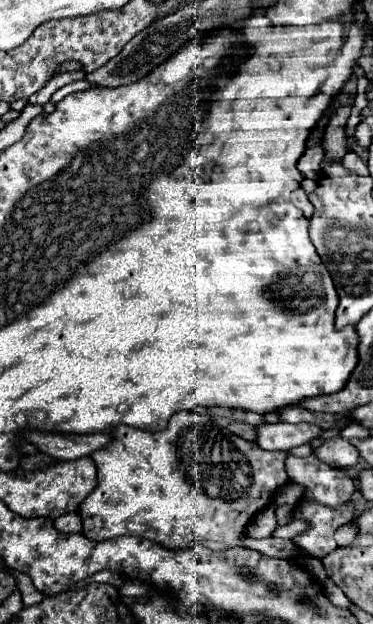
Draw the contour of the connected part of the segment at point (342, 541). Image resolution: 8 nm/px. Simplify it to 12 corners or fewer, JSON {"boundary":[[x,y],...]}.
{"boundary":[[340,527],[334,533],[338,547],[346,547],[356,539],[350,527]]}

